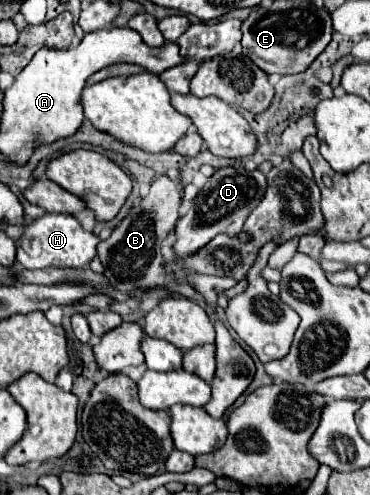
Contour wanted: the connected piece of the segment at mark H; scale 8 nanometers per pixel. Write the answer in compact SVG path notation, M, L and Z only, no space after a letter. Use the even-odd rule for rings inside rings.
M47 213L41 219L25 225L25 231L21 239L17 241L17 261L25 269L47 269L47 267L87 267L95 255L97 255L97 245L101 239L85 229L81 229L81 223L73 215L65 213Z

